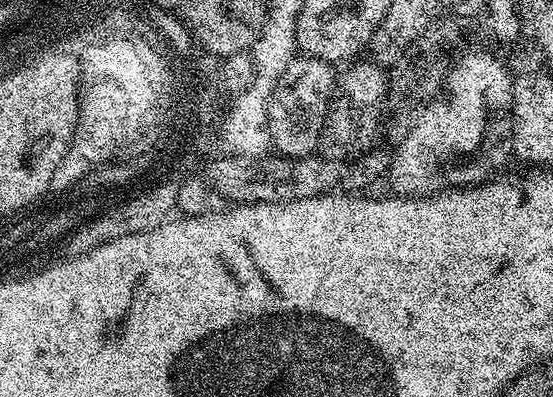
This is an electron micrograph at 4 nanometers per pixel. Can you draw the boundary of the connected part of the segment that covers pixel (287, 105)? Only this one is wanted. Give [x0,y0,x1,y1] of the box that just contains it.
[267,56,335,157]

